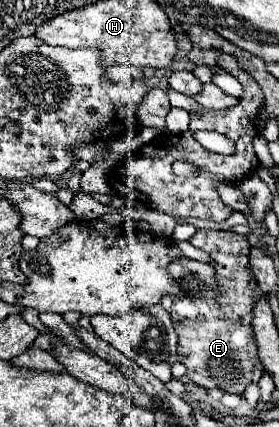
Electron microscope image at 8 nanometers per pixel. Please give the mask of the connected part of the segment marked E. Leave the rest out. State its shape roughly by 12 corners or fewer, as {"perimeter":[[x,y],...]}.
{"perimeter":[[197,229],[219,289],[163,297],[177,361],[203,389],[243,395],[263,365],[249,241]]}

